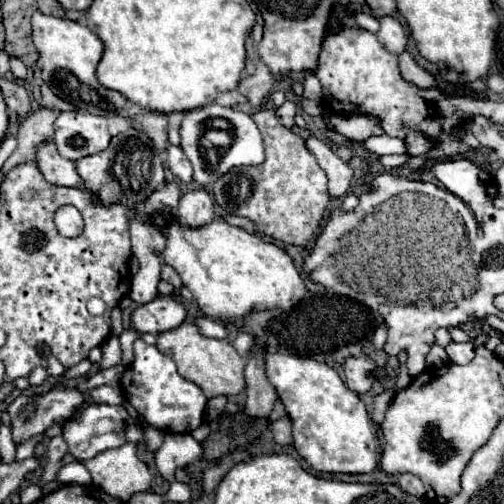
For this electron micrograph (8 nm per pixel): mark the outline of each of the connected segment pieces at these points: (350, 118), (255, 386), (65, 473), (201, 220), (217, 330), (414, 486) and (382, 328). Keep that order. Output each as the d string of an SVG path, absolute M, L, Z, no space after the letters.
M325 115L327 123L331 129L337 129L339 133L343 133L345 137L349 137L351 141L363 141L371 135L381 135L381 127L375 119L369 119L365 115Z
M255 355L247 361L245 381L247 381L245 413L249 413L249 417L253 419L267 419L273 409L273 403L277 401L277 391L265 377L261 355Z
M67 463L61 467L61 471L57 473L57 479L63 485L89 485L91 483L91 475L85 469L83 463Z
M195 189L189 191L181 197L179 203L179 213L177 213L181 225L199 229L201 225L209 225L215 217L215 201L205 189Z
M201 315L201 317L197 317L193 323L197 325L199 333L205 335L205 337L217 337L217 339L227 337L227 329L225 329L225 325L219 323L219 321L213 321L213 319Z
M411 473L401 475L401 477L399 477L399 485L401 485L401 489L403 489L403 491L407 491L407 493L411 493L411 495L419 497L419 499L425 495L423 483L421 483L415 475L411 475Z
M381 321L381 323L377 323L375 333L373 333L373 345L375 345L375 349L383 349L385 341L387 341L387 323Z

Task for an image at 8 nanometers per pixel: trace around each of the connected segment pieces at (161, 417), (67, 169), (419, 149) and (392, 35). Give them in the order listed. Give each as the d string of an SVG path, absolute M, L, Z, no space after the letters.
M137 339L133 343L133 349L135 361L125 369L121 377L121 387L127 401L145 419L145 423L155 429L173 433L189 433L197 429L203 421L203 411L207 403L205 393L193 381L181 377L177 373L175 361L169 355L161 353L155 345L147 345L145 341Z
M45 143L37 149L37 165L49 183L83 189L83 181L75 169L75 163L61 157L53 143Z
M413 131L405 137L405 145L407 145L407 153L413 155L413 157L415 155L425 155L429 151L429 141L423 135L413 133Z
M381 17L379 23L381 23L381 29L377 31L377 37L381 45L385 45L385 49L389 49L391 53L397 53L397 55L403 53L407 39L401 23L395 17Z

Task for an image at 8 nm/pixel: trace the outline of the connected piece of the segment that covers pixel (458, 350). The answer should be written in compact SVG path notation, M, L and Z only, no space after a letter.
M471 338L466 343L451 341L445 350L451 363L465 365L473 360L476 348L475 339Z

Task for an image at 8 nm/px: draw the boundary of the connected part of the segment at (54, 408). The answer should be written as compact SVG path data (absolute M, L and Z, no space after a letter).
M61 387L61 389L51 389L45 395L21 395L9 405L9 417L11 417L11 433L13 433L13 443L21 445L29 441L35 435L45 433L53 423L63 423L75 415L75 411L87 403L89 395L81 393L77 387Z

